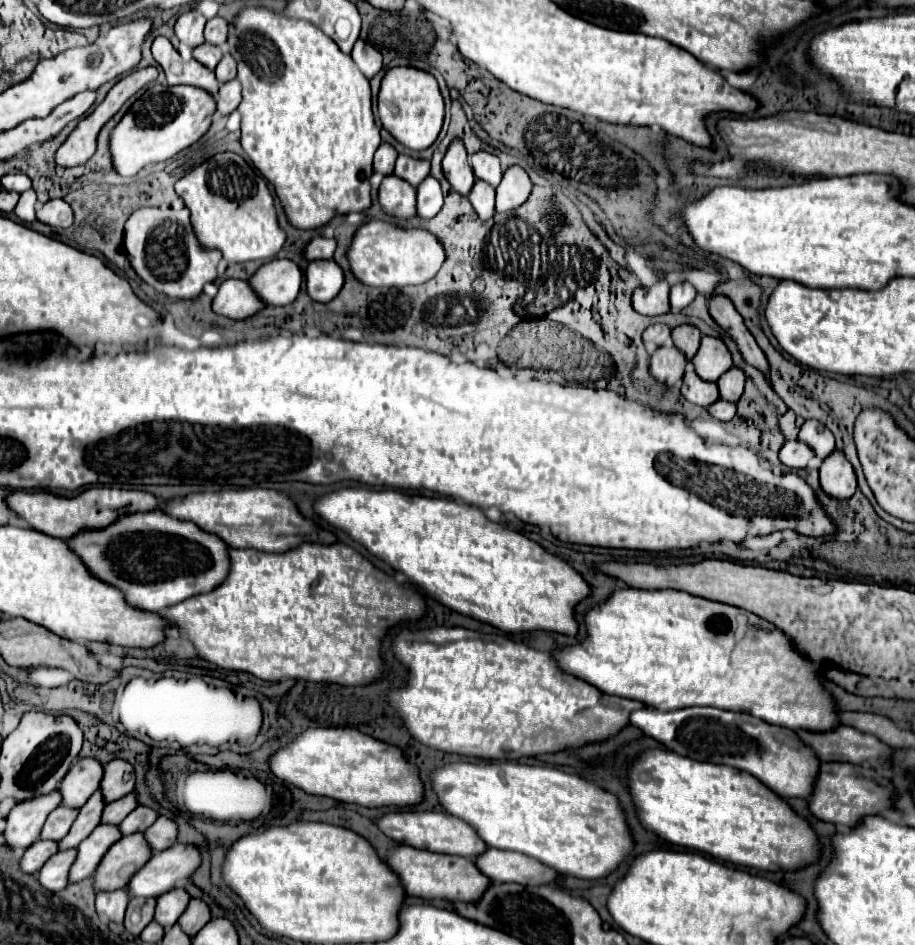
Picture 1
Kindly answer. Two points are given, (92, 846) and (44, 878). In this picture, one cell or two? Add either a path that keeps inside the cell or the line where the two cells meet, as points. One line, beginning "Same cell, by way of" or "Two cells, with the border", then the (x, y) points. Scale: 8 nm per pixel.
Two cells, with the border (68, 886), (68, 874), (71, 865), (74, 863), (76, 857), (76, 849)

